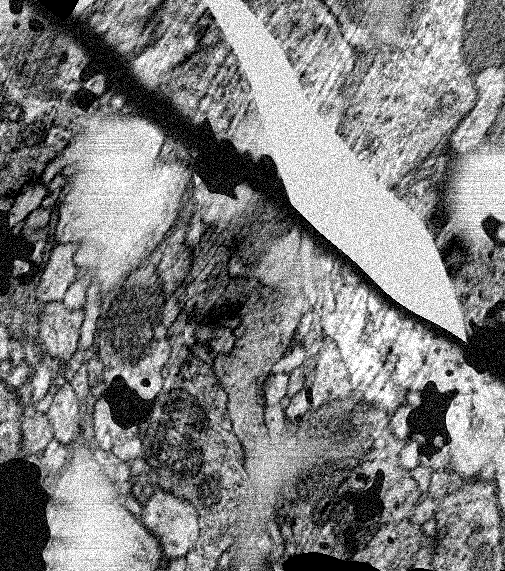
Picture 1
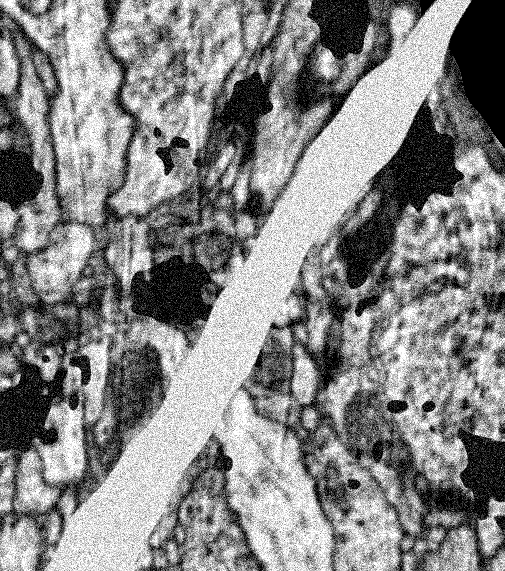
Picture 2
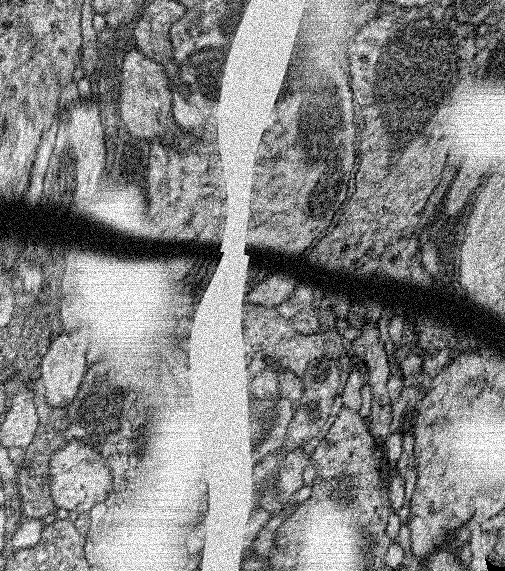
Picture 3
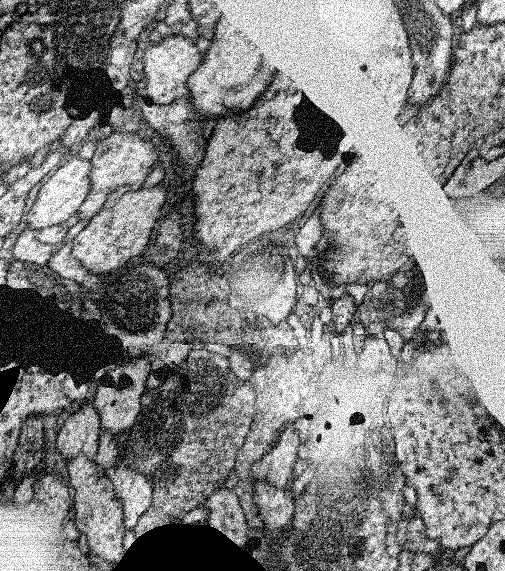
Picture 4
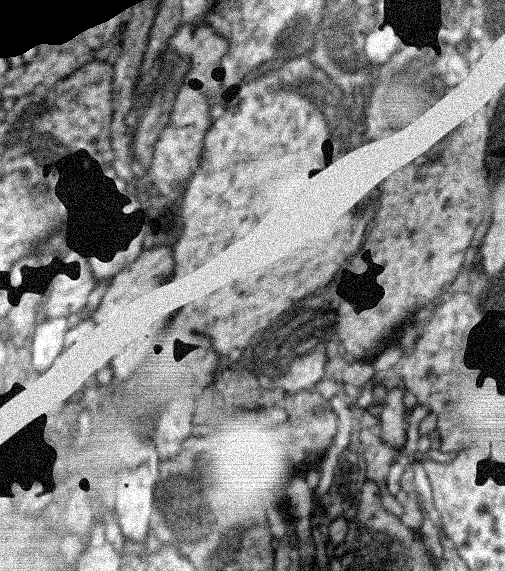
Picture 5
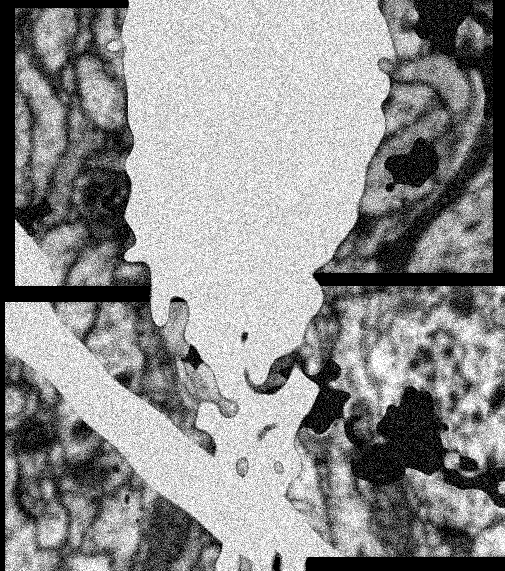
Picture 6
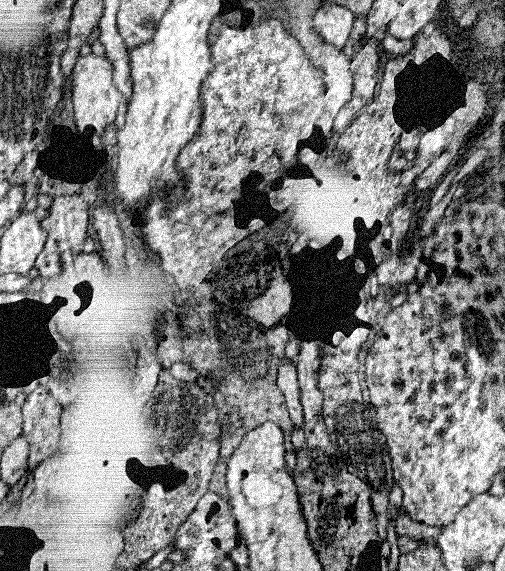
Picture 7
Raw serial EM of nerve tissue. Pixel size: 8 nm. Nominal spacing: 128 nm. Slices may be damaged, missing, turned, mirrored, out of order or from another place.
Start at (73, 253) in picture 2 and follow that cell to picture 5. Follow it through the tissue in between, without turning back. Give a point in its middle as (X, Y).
(134, 289)

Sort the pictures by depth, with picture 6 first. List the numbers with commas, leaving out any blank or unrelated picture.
6, 2, 7, 4, 1, 5, 3

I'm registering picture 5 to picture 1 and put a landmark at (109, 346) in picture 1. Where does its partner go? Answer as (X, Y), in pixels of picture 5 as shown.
(130, 439)

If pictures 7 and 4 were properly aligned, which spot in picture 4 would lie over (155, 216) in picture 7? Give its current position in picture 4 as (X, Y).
(218, 165)

